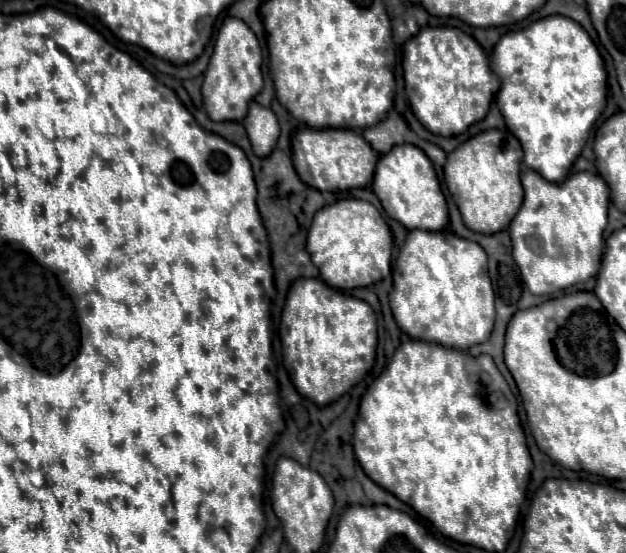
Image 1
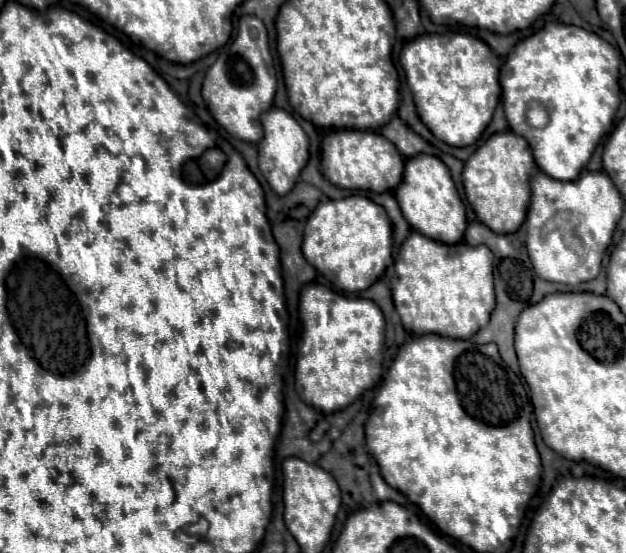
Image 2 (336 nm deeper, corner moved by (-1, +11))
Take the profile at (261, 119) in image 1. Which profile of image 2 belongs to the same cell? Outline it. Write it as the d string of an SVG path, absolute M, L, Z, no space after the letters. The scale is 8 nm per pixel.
M270 109L262 115L264 139L258 143L258 165L276 195L286 195L300 181L300 173L310 159L310 139L300 123L284 109Z

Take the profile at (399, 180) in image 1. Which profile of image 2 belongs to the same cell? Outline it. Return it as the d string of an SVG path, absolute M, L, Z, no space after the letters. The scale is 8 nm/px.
M418 155L406 161L404 179L396 189L396 201L402 209L406 221L418 233L442 241L442 243L460 243L466 231L466 209L456 191L456 185L450 177L448 167L434 155Z

